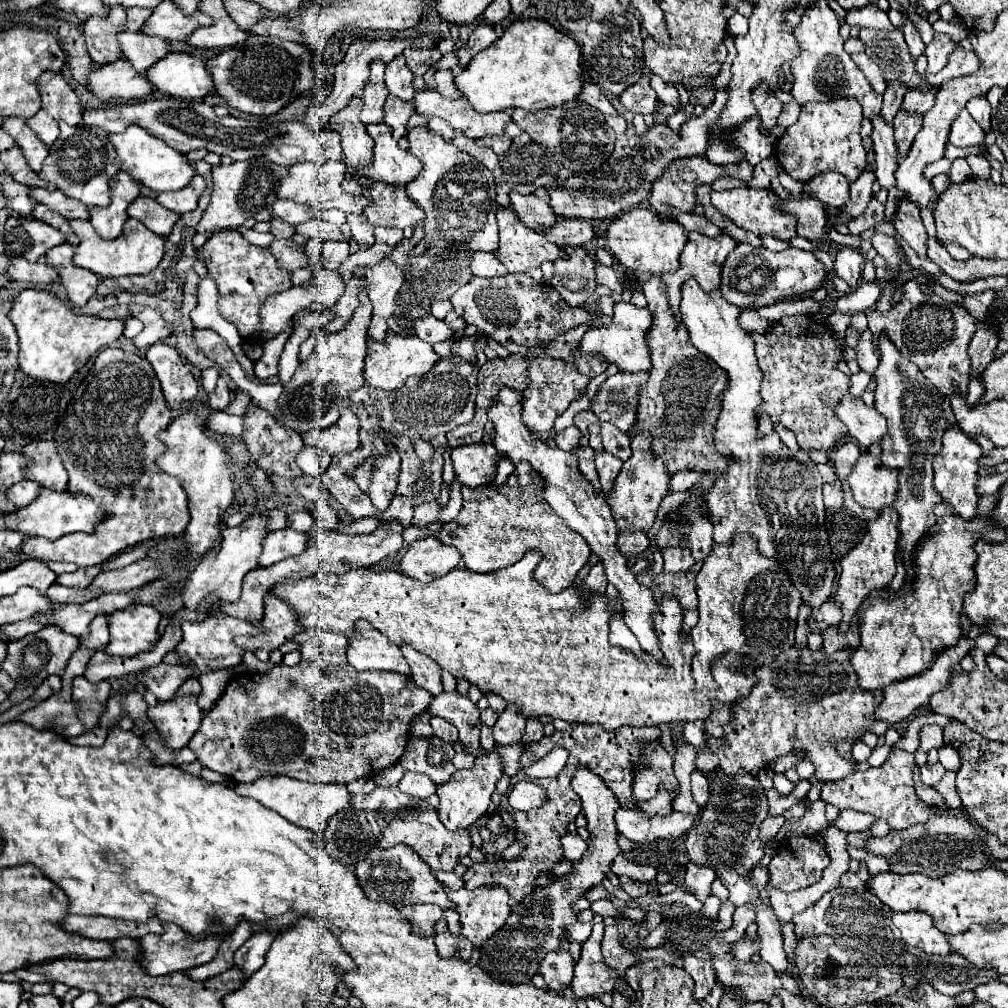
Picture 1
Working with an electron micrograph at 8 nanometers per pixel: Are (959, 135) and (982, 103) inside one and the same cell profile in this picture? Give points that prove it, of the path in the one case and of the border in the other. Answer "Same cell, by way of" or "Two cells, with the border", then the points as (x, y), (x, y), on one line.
Two cells, with the border (965, 109), (968, 110), (968, 112), (972, 115), (972, 118), (976, 120), (976, 122), (982, 127), (982, 130), (985, 130), (985, 133), (987, 134)

